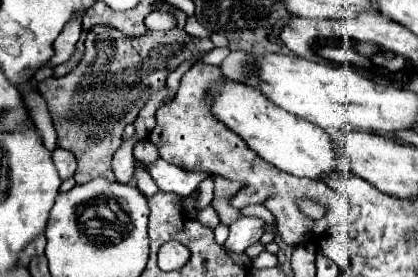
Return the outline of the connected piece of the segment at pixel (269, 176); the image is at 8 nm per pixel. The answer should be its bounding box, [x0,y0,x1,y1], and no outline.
[149,62,349,246]

